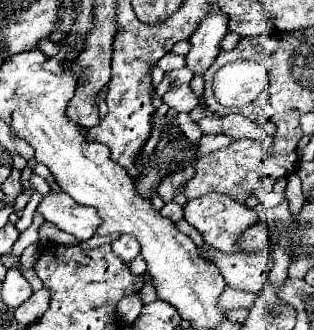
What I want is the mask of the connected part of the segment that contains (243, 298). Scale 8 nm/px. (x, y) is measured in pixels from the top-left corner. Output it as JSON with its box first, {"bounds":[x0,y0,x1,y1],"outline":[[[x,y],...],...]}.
{"bounds":[218,287,256,313],"outline":[[[224,287],[224,291],[218,297],[218,307],[228,313],[232,309],[252,309],[256,299],[256,293],[246,293],[246,291],[238,291],[232,287]]]}

